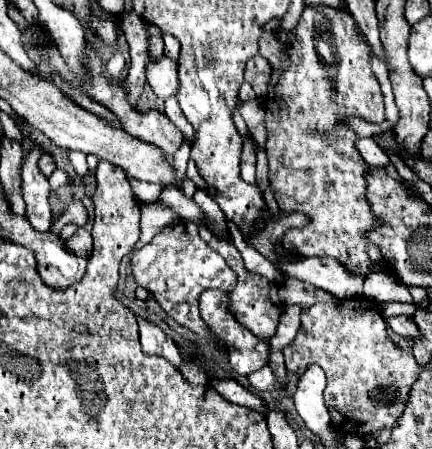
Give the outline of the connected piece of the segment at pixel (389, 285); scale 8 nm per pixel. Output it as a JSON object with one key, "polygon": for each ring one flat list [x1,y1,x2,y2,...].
{"polygon":[[370,273,364,281,364,295,376,303,384,301,404,301,404,303,414,303,412,295,408,293,408,287,392,279,390,275,384,273]]}

